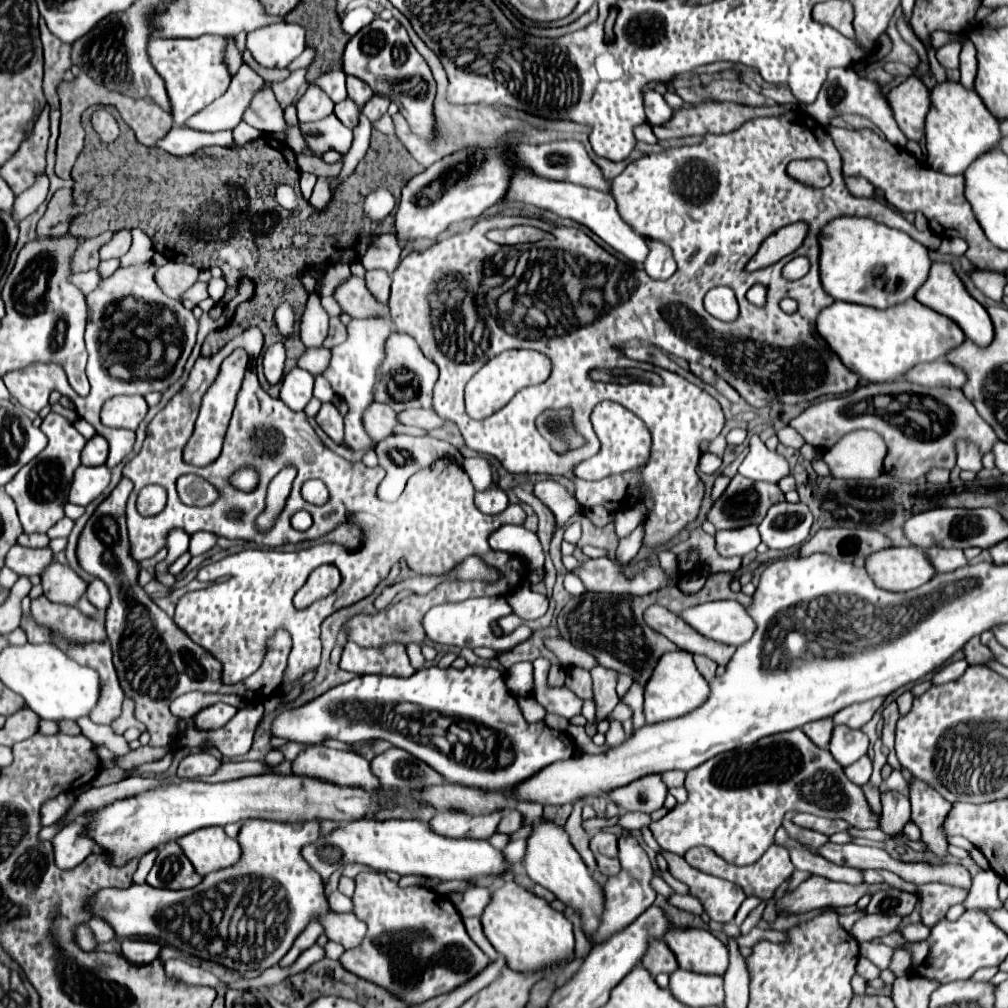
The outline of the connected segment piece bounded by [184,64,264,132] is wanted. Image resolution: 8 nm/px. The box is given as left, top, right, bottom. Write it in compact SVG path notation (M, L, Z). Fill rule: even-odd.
M246 64L236 72L230 82L230 88L224 96L214 100L210 106L200 110L198 114L190 116L184 126L200 132L220 132L220 130L234 130L250 106L252 98L262 90L264 80Z

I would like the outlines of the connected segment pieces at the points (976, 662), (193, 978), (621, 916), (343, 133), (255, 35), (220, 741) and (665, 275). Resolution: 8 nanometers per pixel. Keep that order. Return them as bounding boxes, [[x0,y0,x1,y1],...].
[[964,638,994,666],[164,960,228,996],[598,834,656,942],[300,114,352,154],[246,22,304,68],[178,704,264,758],[644,240,676,280]]

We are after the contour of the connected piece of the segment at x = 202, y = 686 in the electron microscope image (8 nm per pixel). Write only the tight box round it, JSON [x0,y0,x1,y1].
[78,478,290,746]

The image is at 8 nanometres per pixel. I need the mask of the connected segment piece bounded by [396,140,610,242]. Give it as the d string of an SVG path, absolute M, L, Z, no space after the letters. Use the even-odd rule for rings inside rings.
M560 140L540 146L516 144L516 146L488 146L466 148L450 156L444 156L424 172L416 174L402 190L402 198L396 212L396 236L400 240L436 240L450 224L466 218L480 216L492 204L504 200L510 188L510 180L516 170L528 170L546 180L572 182L596 190L610 192L610 182L598 172L598 166L590 160L584 146L576 140Z

